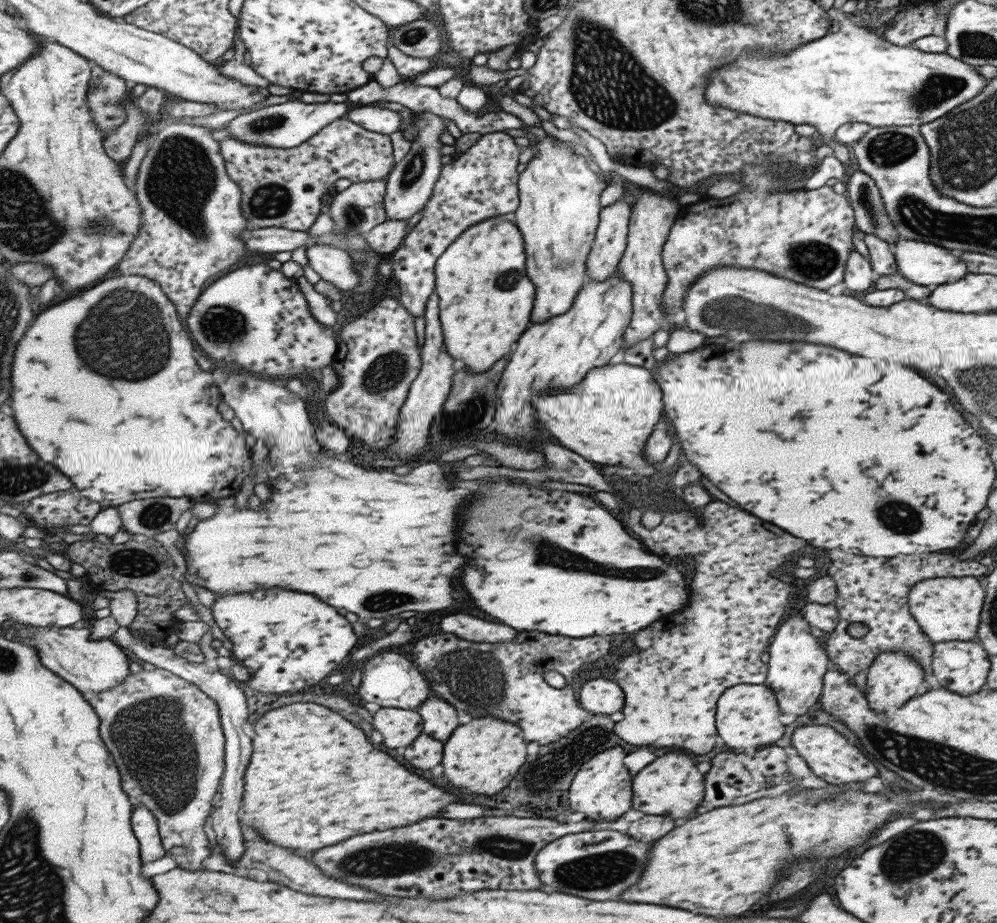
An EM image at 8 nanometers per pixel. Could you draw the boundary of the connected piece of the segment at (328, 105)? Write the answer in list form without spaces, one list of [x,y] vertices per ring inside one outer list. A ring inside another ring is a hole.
[[[291,98],[283,103],[247,111],[235,116],[224,127],[229,135],[252,145],[265,145],[273,148],[291,148],[317,134],[333,120],[340,119],[347,112],[347,102],[305,103]]]

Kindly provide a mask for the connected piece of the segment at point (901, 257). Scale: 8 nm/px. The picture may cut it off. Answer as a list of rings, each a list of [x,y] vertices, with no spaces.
[[[899,239],[892,246],[897,274],[913,284],[937,286],[967,274],[965,263],[959,261],[959,251],[915,240]]]

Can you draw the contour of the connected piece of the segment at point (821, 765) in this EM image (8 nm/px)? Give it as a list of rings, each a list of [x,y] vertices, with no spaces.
[[[799,726],[791,727],[791,746],[806,762],[815,777],[821,778],[828,784],[849,784],[849,782],[863,782],[869,776],[877,776],[877,770],[871,760],[867,760],[855,746],[829,726]]]

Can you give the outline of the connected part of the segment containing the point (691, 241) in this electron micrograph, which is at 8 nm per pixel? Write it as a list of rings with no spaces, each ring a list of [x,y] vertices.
[[[779,163],[744,164],[739,172],[740,184],[744,186],[731,196],[716,199],[706,194],[681,207],[669,229],[661,251],[661,264],[666,274],[662,308],[666,314],[680,317],[682,300],[687,288],[704,272],[716,266],[737,266],[768,272],[777,278],[786,278],[819,291],[843,280],[844,266],[854,250],[852,236],[855,230],[854,212],[845,194],[836,194],[830,186],[813,190],[791,189],[781,192],[785,184],[779,174]]]

